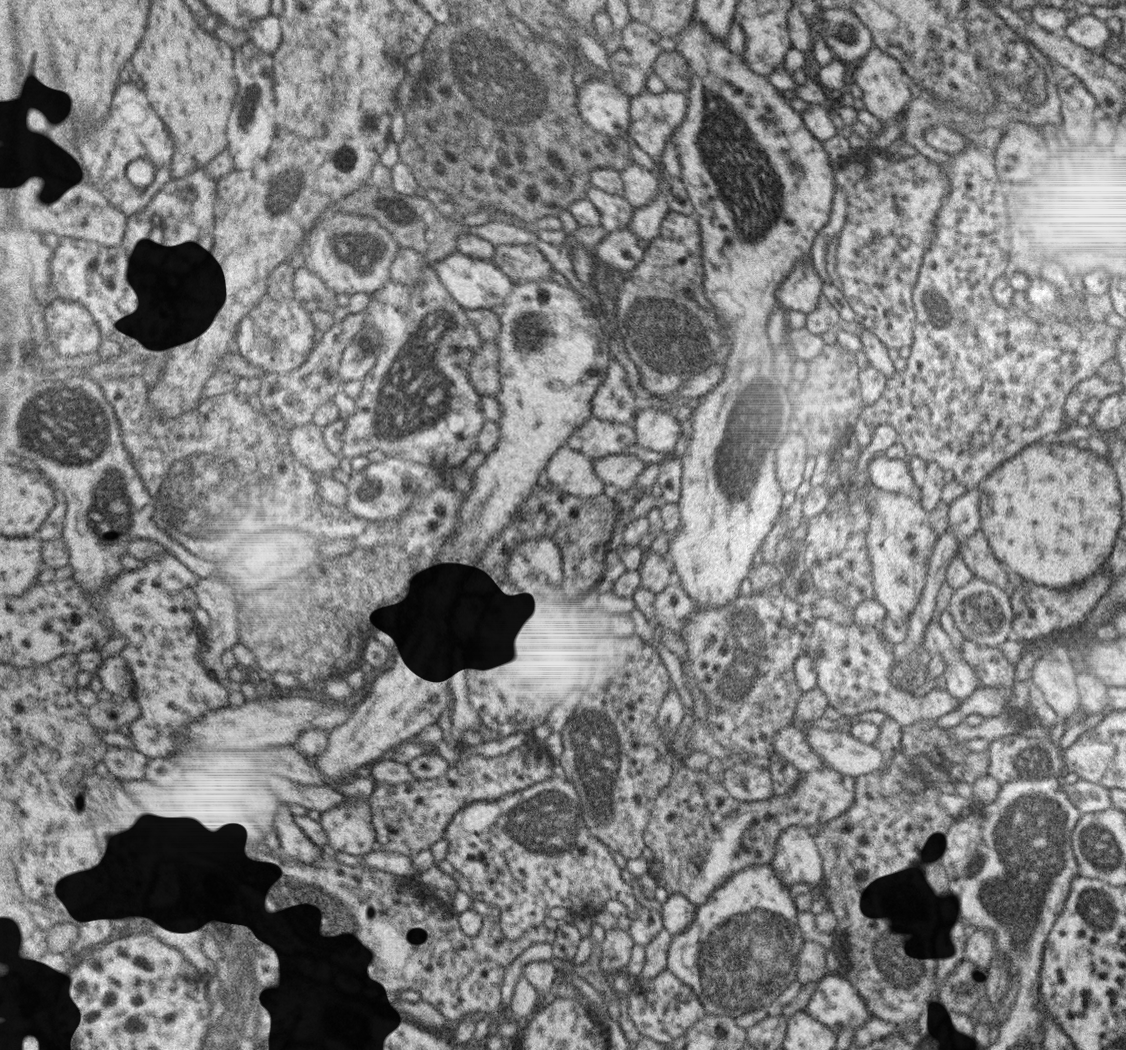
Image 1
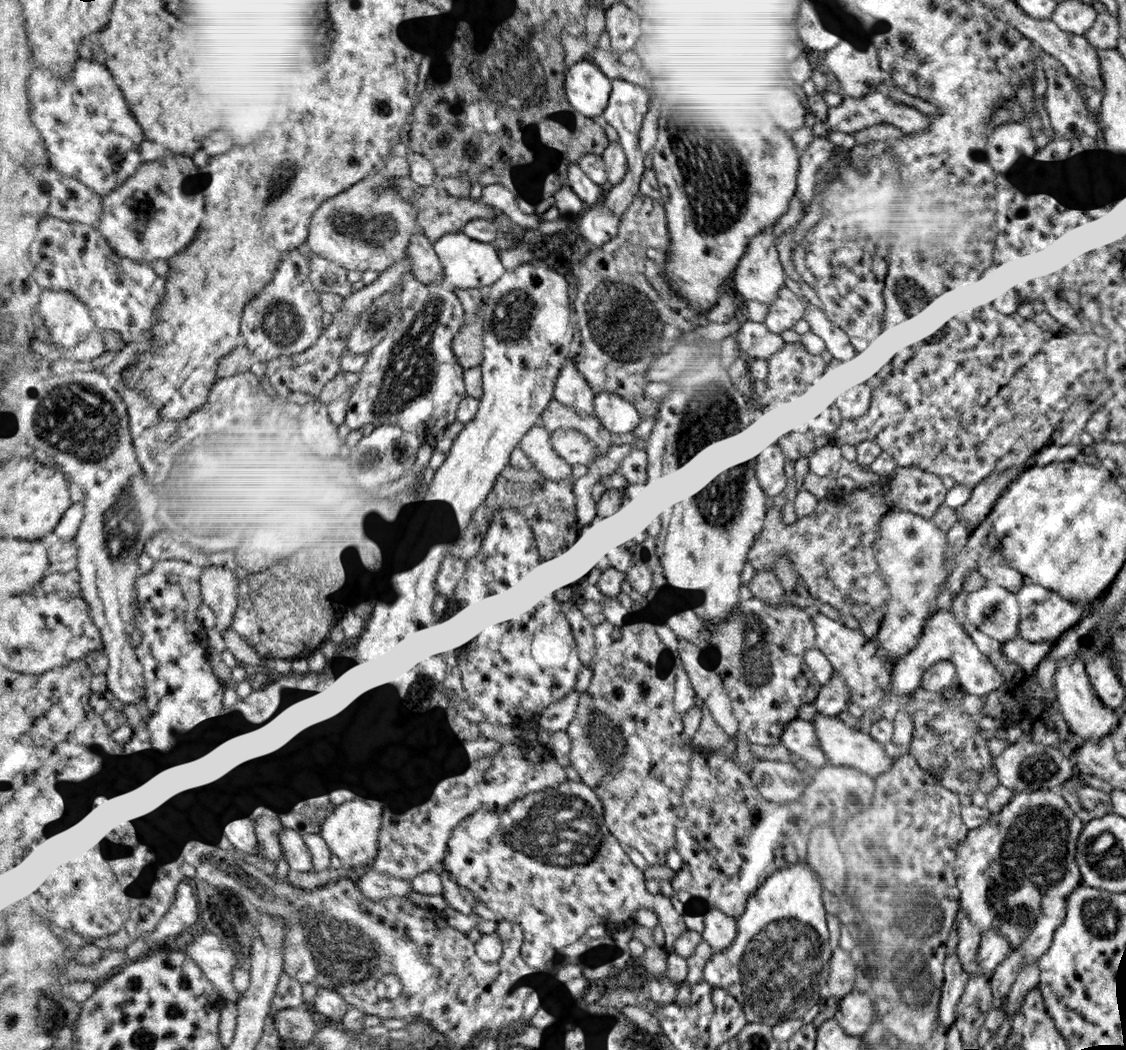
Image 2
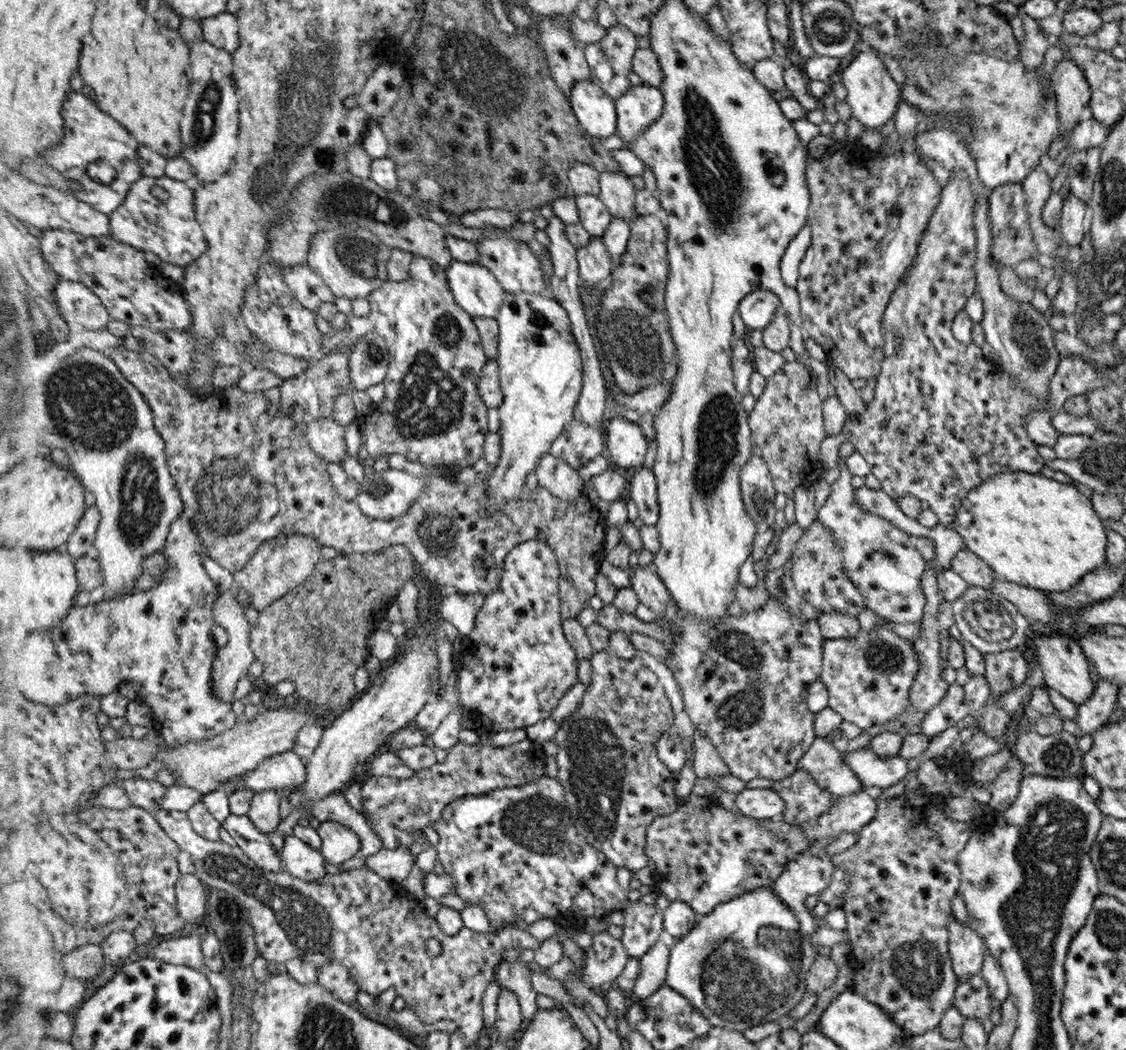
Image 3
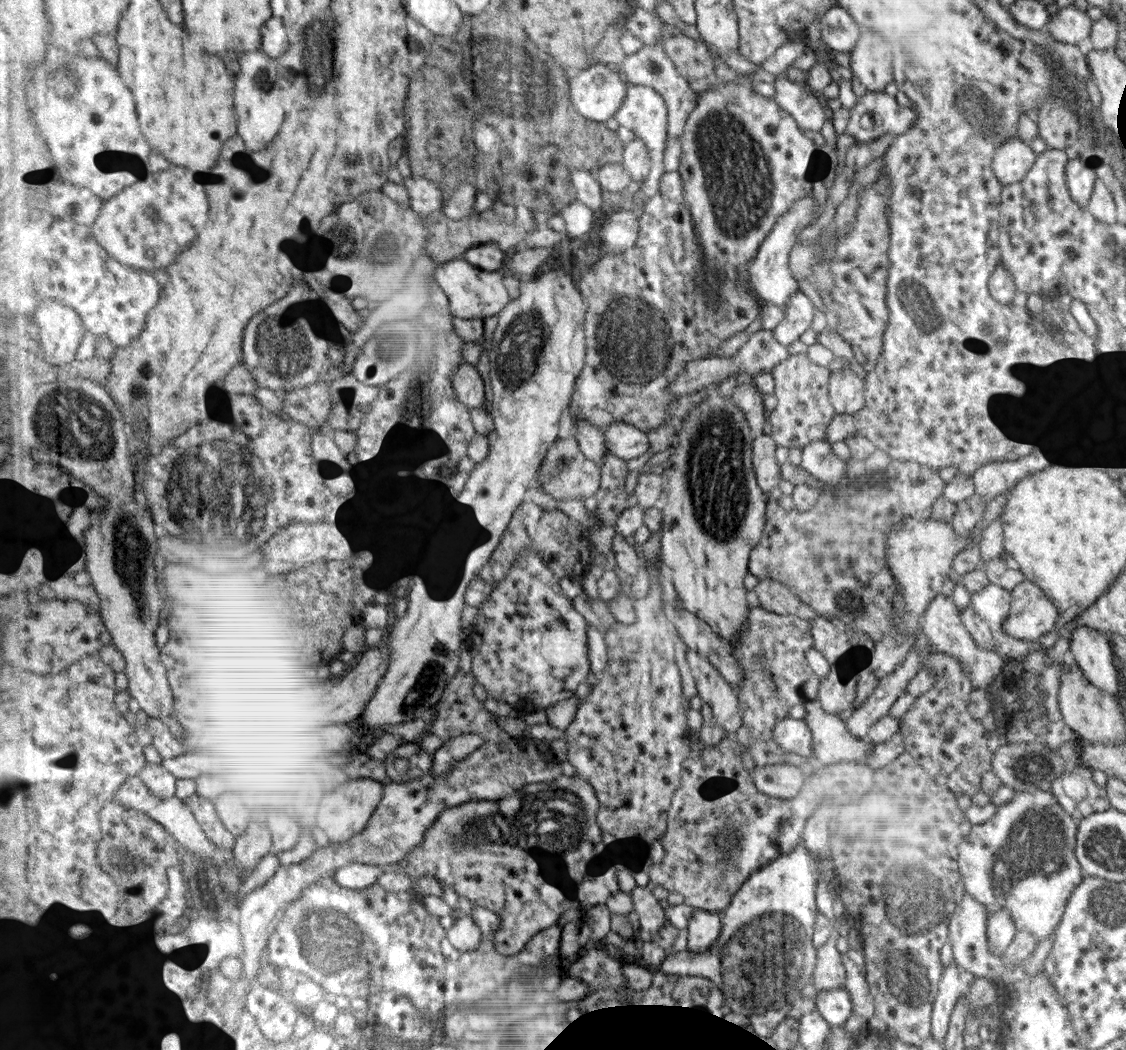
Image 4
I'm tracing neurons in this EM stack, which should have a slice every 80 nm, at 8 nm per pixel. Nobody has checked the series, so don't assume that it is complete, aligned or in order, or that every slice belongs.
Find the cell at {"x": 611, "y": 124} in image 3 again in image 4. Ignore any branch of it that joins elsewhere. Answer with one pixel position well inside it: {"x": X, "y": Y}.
{"x": 598, "y": 93}

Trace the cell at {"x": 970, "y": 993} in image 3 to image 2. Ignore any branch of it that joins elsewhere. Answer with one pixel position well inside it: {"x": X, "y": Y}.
{"x": 978, "y": 998}

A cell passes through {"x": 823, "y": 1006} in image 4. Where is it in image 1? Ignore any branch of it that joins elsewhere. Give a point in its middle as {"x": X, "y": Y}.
{"x": 835, "y": 1002}

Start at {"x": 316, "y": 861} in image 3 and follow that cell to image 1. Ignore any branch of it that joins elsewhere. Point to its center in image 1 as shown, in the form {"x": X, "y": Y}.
{"x": 295, "y": 845}

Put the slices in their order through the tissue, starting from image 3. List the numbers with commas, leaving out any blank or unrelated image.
3, 1, 2, 4

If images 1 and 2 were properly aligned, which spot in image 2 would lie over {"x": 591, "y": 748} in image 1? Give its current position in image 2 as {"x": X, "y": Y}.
{"x": 601, "y": 743}

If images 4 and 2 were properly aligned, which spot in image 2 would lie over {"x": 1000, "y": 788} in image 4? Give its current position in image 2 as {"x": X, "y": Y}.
{"x": 1000, "y": 793}

